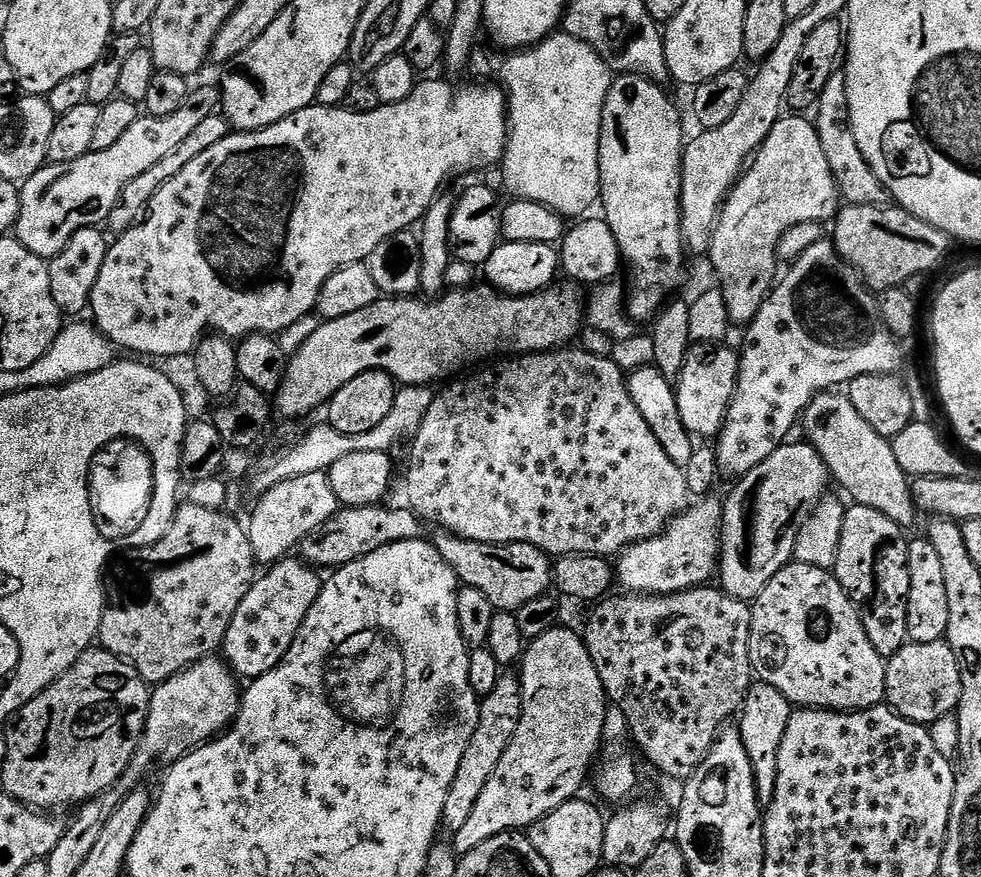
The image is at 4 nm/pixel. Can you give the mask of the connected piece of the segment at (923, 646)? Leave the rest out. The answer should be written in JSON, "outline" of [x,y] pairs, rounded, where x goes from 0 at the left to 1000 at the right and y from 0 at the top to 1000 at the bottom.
{"outline":[[[965,729],[956,732],[940,732],[931,734],[929,732],[922,735],[915,746],[911,746],[903,757],[905,767],[903,769],[903,795],[904,806],[913,812],[919,819],[931,821],[933,826],[943,828],[953,827],[954,822],[961,816],[969,816],[980,806],[979,797],[983,790],[984,767],[979,764],[979,756],[972,746],[972,741],[967,737]]]}

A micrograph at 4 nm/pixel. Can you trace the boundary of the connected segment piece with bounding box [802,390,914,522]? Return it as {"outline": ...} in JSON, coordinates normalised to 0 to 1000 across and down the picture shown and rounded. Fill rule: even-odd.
{"outline":[[[855,446],[836,447],[824,460],[818,475],[818,488],[824,491],[823,505],[834,513],[842,527],[847,546],[852,547],[865,561],[872,574],[895,582],[907,592],[922,595],[932,582],[928,544],[915,531],[911,506],[900,497],[871,468],[863,450]]]}

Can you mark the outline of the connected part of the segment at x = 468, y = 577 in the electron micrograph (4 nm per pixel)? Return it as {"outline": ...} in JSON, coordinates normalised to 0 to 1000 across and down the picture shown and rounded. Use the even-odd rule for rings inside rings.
{"outline":[[[452,604],[443,608],[446,632],[463,650],[470,667],[486,670],[506,696],[525,696],[548,680],[556,678],[563,666],[564,640],[560,631],[542,620],[496,620],[463,611]]]}

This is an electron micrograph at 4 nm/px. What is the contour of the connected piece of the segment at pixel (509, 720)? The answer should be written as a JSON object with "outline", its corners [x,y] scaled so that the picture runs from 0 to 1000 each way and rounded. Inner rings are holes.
{"outline":[[[511,769],[507,773],[507,781],[489,799],[489,818],[487,828],[483,832],[483,842],[479,842],[475,851],[475,860],[471,860],[471,873],[467,873],[467,883],[463,883],[463,892],[455,905],[451,940],[454,945],[458,944],[458,950],[464,951],[467,946],[471,946],[471,942],[475,942],[475,933],[479,933],[479,924],[483,924],[495,892],[499,892],[528,828],[531,814],[530,772],[526,769],[522,771]]]}

